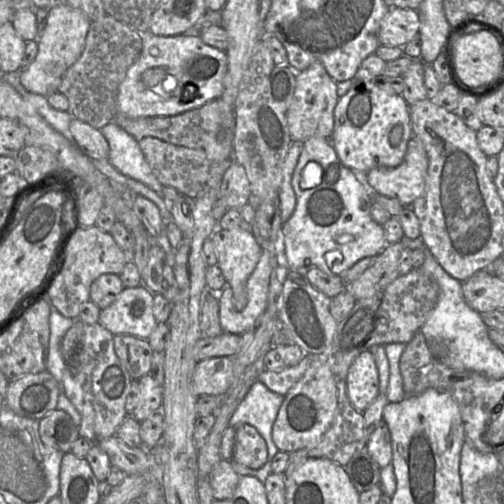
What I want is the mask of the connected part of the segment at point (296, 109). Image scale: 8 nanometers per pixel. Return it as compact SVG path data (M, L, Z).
M315 62L296 77L295 90L287 111L287 123L292 141L305 142L312 137L330 139L334 129L334 109L339 100L337 83L325 67Z

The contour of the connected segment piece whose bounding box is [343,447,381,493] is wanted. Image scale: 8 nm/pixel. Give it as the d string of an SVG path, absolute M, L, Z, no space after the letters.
M366 447L355 453L343 467L359 493L380 483L381 468L367 452Z

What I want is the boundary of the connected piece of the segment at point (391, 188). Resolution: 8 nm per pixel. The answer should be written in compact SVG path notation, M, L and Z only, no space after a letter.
M413 136L403 162L395 168L374 168L366 173L372 194L397 199L404 207L423 195L428 170L428 157L418 138Z

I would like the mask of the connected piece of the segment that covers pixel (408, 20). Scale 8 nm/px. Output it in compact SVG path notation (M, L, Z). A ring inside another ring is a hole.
M391 8L380 24L379 40L382 46L404 47L419 35L419 13L414 9Z

